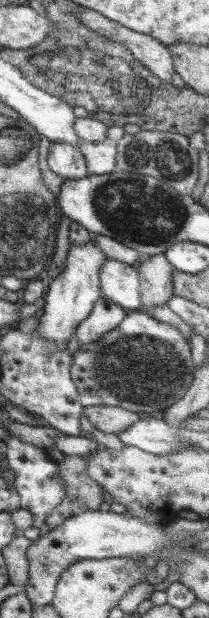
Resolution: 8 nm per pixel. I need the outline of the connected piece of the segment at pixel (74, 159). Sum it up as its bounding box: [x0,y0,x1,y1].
[48,143,88,180]

